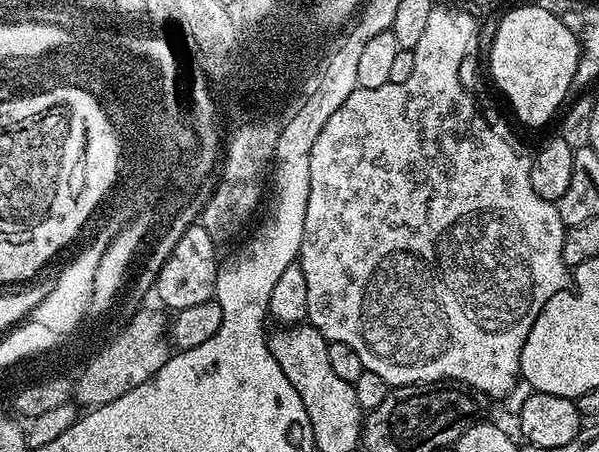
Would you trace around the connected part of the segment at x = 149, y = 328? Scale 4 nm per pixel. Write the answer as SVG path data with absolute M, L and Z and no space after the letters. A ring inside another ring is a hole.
M138 316L135 323L123 332L103 356L93 358L94 363L88 368L87 376L75 384L74 399L80 405L87 404L83 406L108 404L121 398L121 394L129 394L133 386L141 386L141 382L153 378L153 374L157 374L157 370L161 370L161 366L165 366L165 362L172 356L163 345L167 334L161 333L162 326L163 322L157 316Z

